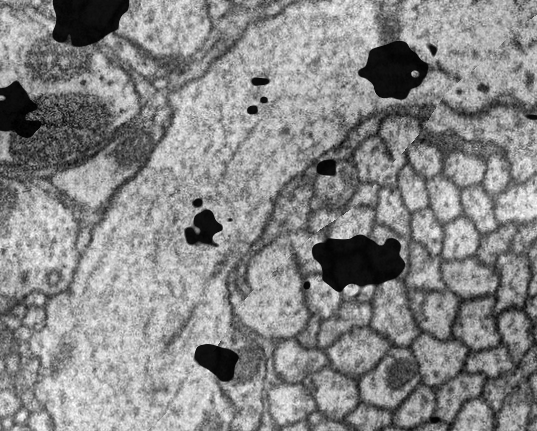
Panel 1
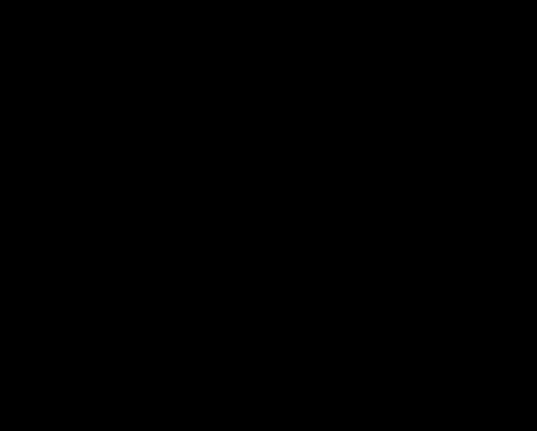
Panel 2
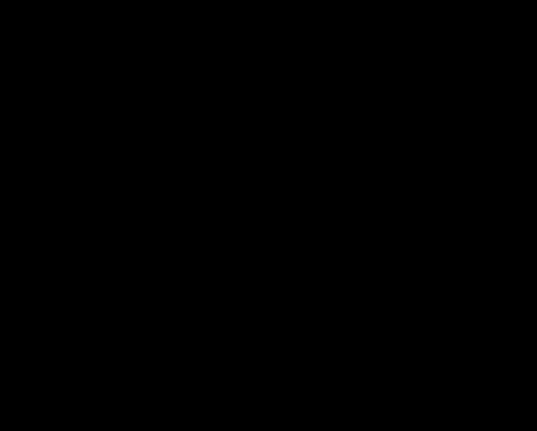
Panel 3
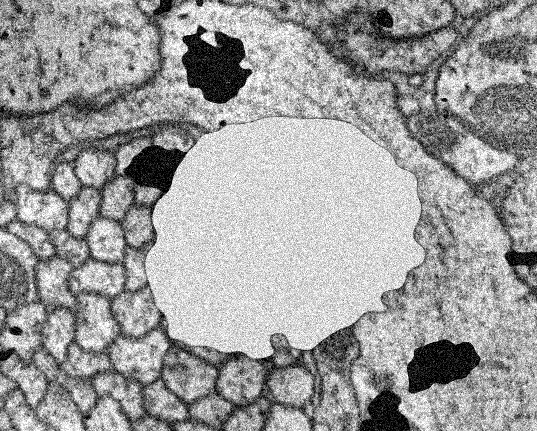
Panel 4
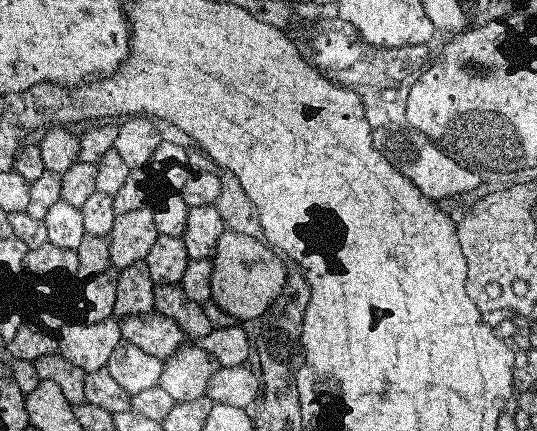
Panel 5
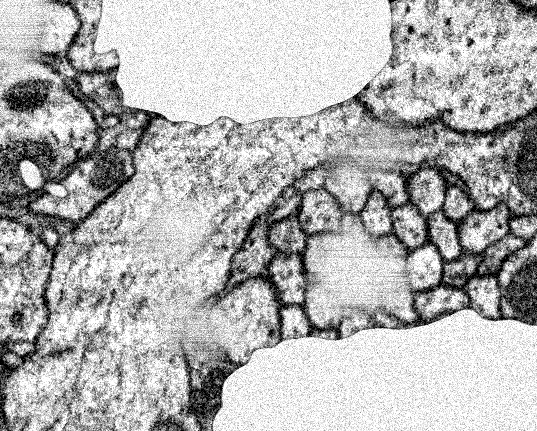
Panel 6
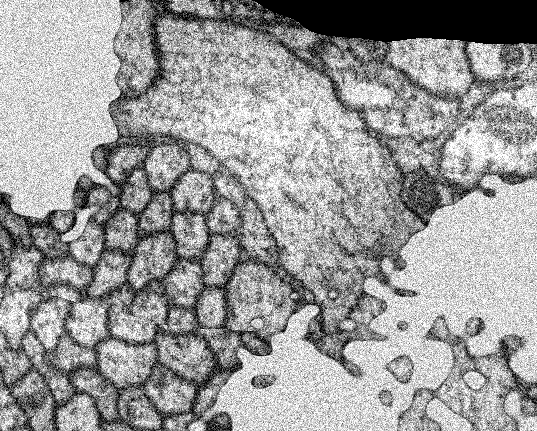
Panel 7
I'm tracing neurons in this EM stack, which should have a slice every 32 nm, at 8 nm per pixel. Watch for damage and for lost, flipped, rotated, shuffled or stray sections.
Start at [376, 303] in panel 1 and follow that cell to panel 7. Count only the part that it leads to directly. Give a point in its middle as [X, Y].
[151, 308]

